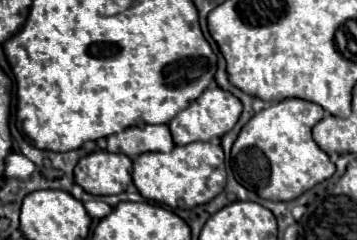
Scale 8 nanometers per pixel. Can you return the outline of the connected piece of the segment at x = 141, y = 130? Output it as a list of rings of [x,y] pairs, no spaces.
[[[145,125],[145,127],[129,127],[117,135],[107,139],[109,153],[125,153],[135,159],[147,151],[169,153],[175,147],[167,125]]]

